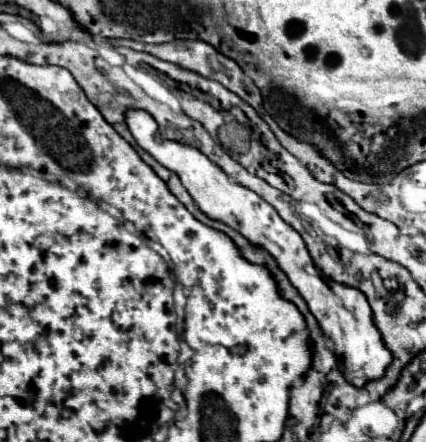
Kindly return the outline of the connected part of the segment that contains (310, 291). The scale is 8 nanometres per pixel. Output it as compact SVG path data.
M129 109L125 113L125 123L139 143L149 155L153 155L161 165L171 169L179 175L183 187L189 191L197 207L211 219L223 221L229 227L241 231L251 243L267 249L279 267L287 273L289 281L299 289L303 299L307 301L311 313L317 317L323 333L331 339L338 364L342 369L345 379L355 387L365 387L369 381L377 381L385 375L385 369L393 361L393 353L385 347L385 341L379 329L373 323L373 311L363 291L351 285L337 283L325 277L313 263L303 237L281 219L273 205L261 199L255 191L235 183L229 175L217 167L207 155L199 149L189 147L179 141L161 141L159 127L155 119L143 109Z

